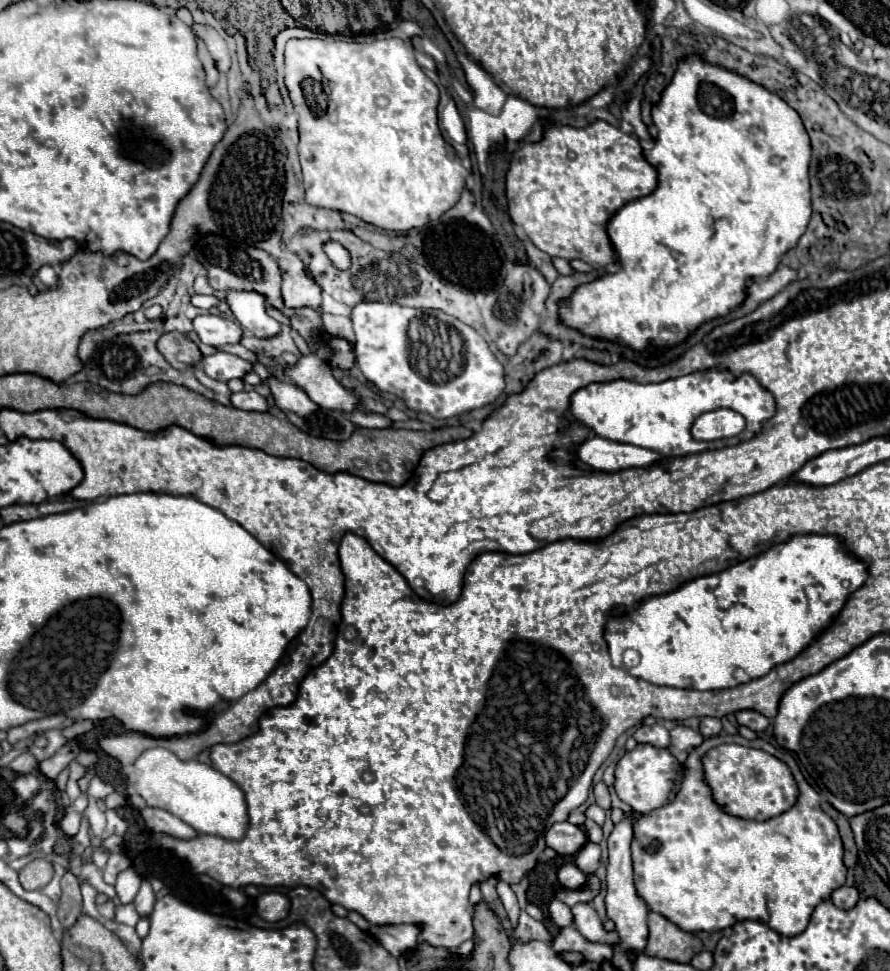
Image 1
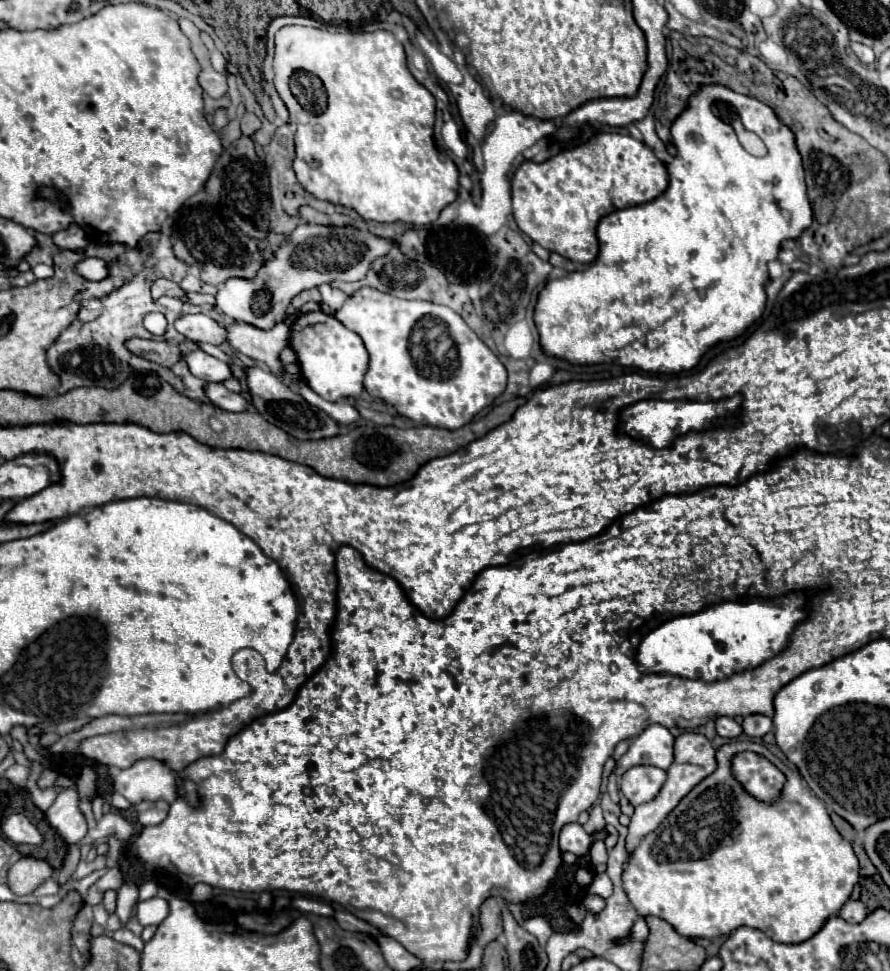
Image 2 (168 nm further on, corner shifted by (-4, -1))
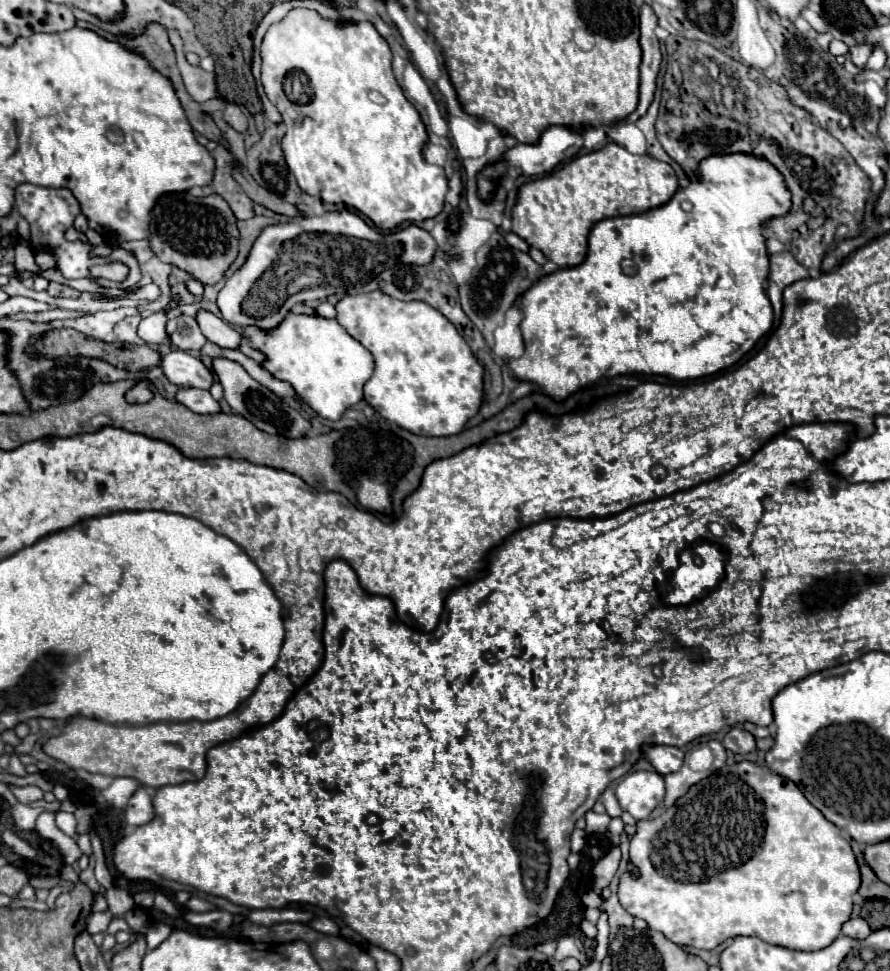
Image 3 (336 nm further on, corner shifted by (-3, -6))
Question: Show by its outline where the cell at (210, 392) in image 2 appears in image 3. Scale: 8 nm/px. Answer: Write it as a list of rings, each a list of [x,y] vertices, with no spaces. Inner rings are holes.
[[[180,388],[176,394],[176,400],[198,414],[218,414],[220,412],[220,404],[212,398],[208,390]]]

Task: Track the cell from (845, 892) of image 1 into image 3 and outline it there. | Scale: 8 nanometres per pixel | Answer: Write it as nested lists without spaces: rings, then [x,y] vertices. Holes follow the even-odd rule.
[[[850,918],[848,922],[844,922],[842,932],[846,936],[850,936],[850,938],[860,940],[860,938],[866,938],[870,934],[870,926],[868,926],[868,922],[864,918]]]

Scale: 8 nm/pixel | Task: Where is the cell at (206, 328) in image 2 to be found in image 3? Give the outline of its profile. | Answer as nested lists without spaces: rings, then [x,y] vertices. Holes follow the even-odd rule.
[[[182,314],[178,318],[168,320],[166,332],[172,344],[180,350],[202,350],[202,346],[206,344],[206,336],[202,334],[194,316]]]

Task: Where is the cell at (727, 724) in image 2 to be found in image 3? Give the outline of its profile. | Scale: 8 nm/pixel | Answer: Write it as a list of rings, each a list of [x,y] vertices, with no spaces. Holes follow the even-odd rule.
[[[730,728],[722,740],[724,748],[732,750],[734,754],[748,754],[752,750],[756,750],[756,740],[750,732],[746,732],[744,728]]]

